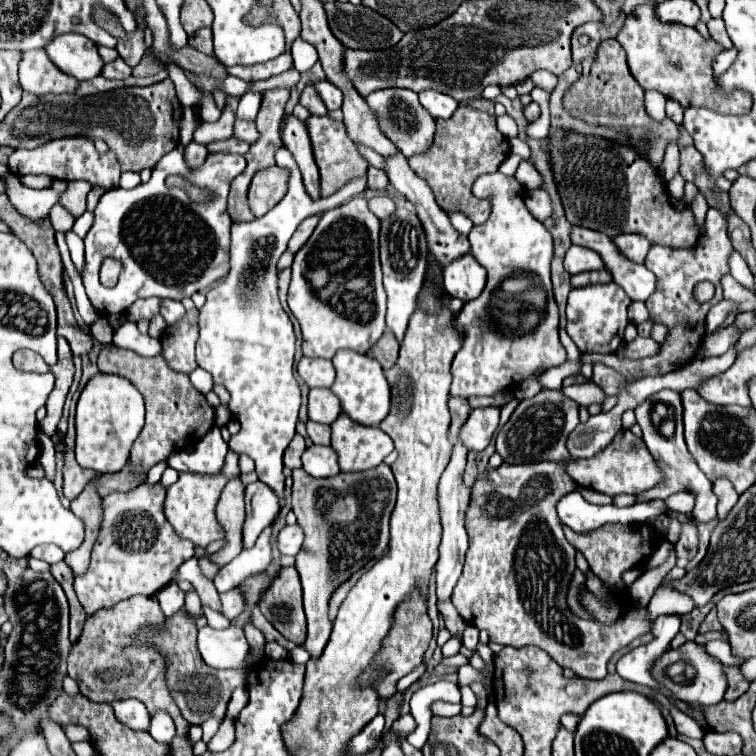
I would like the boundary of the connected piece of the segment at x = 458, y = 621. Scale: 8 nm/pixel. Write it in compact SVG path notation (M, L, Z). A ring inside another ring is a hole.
M440 602L438 604L438 610L444 616L444 622L446 622L448 632L452 636L456 636L456 638L462 638L462 632L466 630L466 622L456 614L456 608L450 602Z

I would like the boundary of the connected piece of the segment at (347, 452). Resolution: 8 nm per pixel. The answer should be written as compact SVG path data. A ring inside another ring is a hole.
M340 414L338 420L334 420L332 424L332 448L338 454L338 464L342 472L358 472L358 470L370 470L382 464L384 458L394 450L394 442L380 428L362 426L350 420L346 414Z

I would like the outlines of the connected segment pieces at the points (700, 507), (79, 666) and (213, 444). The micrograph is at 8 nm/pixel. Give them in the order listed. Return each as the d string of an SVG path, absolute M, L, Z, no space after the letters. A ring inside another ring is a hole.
M662 390L656 392L654 396L648 396L642 404L636 406L636 422L640 424L644 432L644 442L650 450L650 454L658 460L658 466L666 472L666 484L660 484L658 488L652 488L648 492L637 495L638 502L654 500L654 498L668 498L674 492L692 492L696 496L696 506L694 506L694 518L700 522L708 522L716 518L716 504L718 498L712 490L712 482L708 476L698 468L696 460L686 448L684 442L684 430L682 430L682 410L680 410L680 396L678 392L672 390Z
M132 596L130 600L119 602L110 610L94 612L92 616L88 616L80 638L70 648L68 676L78 682L80 692L92 702L112 702L112 700L118 700L118 698L138 698L140 702L146 704L150 714L154 714L154 710L158 710L158 708L170 712L170 716L174 718L174 724L176 724L176 732L178 734L188 734L190 724L182 718L176 702L170 696L168 684L166 684L166 676L164 676L166 674L166 658L158 652L158 648L154 644L146 644L146 642L138 640L138 632L142 632L142 628L162 626L164 620L166 618L162 616L162 610L160 610L158 600L154 596Z
M214 426L194 448L194 452L176 452L174 456L170 456L168 466L172 466L174 470L180 472L200 472L200 474L214 474L218 472L220 464L224 462L226 456L226 442L220 436L220 428Z

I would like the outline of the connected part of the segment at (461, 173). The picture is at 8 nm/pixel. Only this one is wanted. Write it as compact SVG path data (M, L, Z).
M460 106L452 118L436 120L432 146L426 152L408 158L408 162L410 168L414 168L414 172L430 184L436 202L444 210L460 210L474 224L482 224L484 220L488 220L492 208L490 200L478 200L472 196L472 182L482 174L496 172L498 166L506 160L508 152L510 144L498 132L494 116L468 106Z

